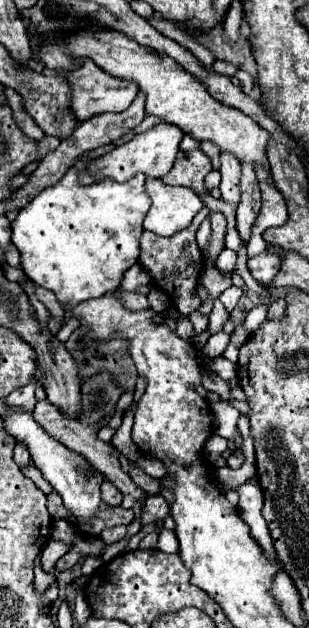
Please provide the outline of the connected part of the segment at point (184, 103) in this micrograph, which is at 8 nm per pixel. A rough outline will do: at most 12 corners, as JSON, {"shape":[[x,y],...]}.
{"shape":[[118,30],[40,44],[32,58],[74,70],[92,58],[134,80],[154,114],[240,162],[268,166],[270,134],[214,100],[176,60]]}

